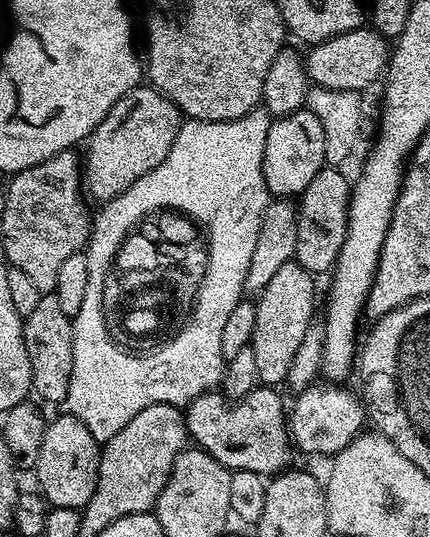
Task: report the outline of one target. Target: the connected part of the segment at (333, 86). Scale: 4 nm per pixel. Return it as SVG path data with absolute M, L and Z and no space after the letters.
M361 26L350 30L346 34L338 34L329 40L323 40L321 44L311 45L306 53L306 67L308 79L317 88L329 88L330 90L354 90L363 93L376 79L379 81L385 75L390 59L390 44L371 26Z

